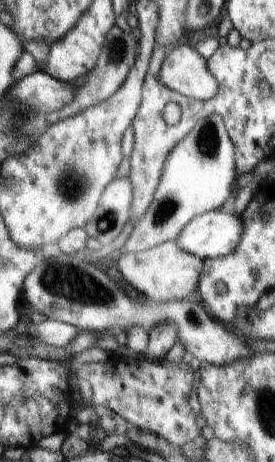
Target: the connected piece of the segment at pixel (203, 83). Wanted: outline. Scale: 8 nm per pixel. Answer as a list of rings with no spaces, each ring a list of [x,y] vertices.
[[[177,44],[159,59],[156,72],[159,82],[175,91],[182,98],[206,101],[213,98],[218,91],[218,82],[210,73],[206,60],[188,44]]]

